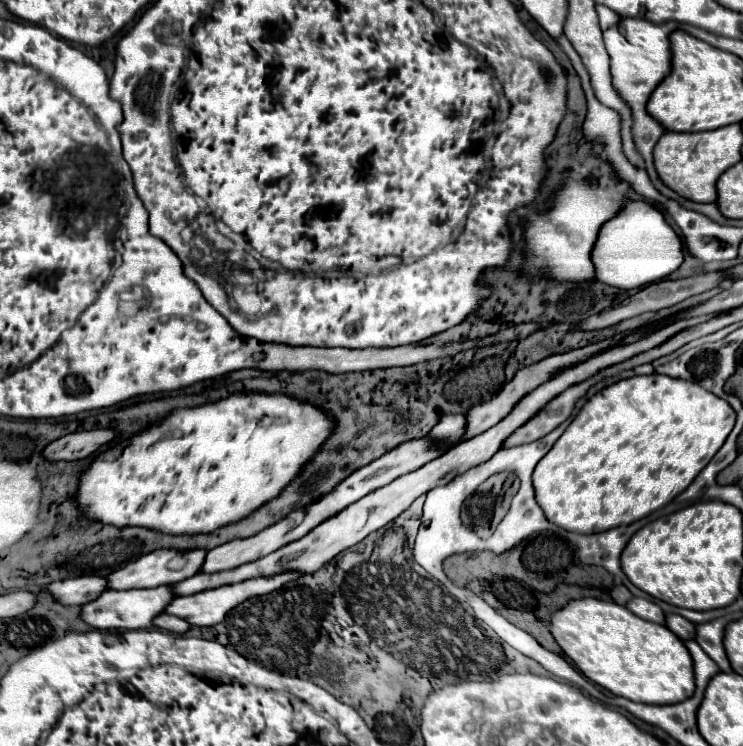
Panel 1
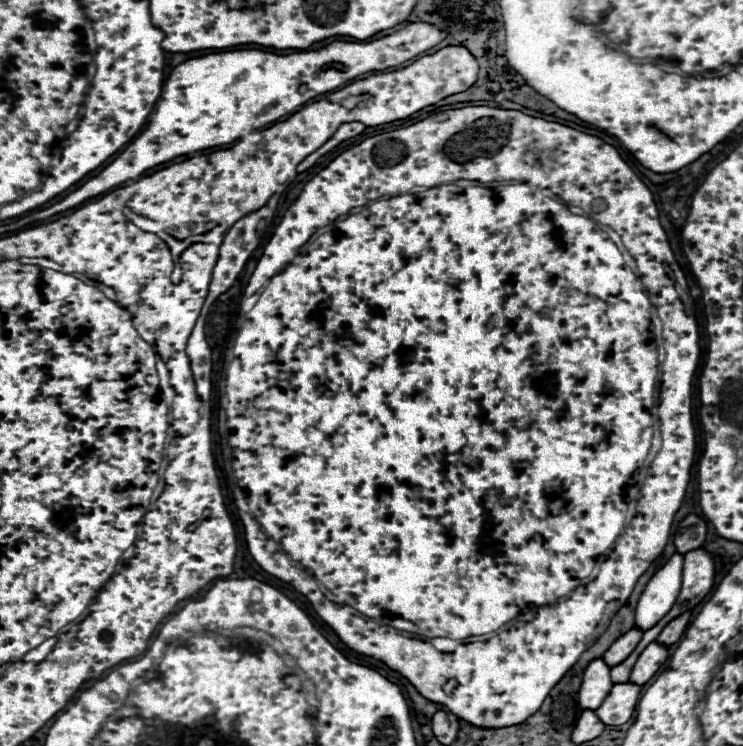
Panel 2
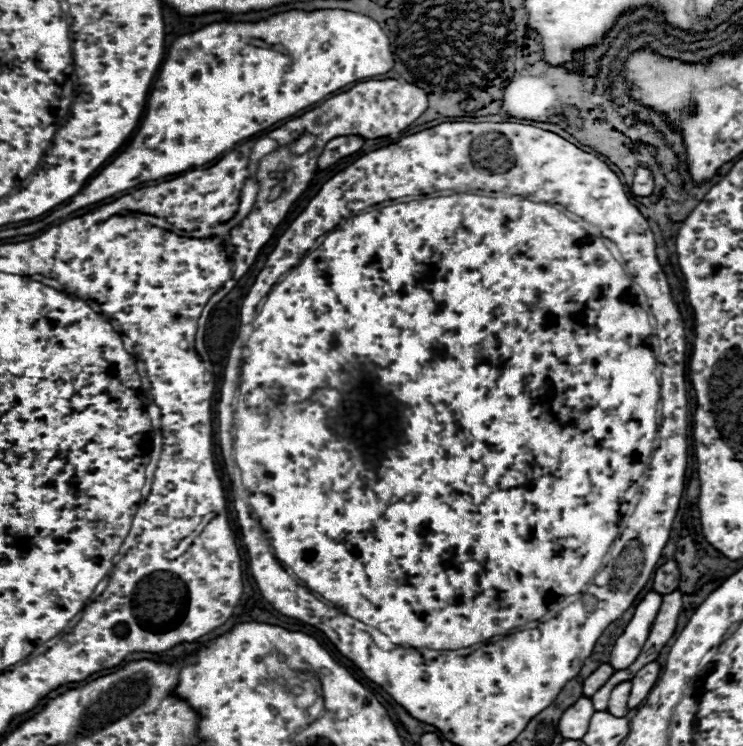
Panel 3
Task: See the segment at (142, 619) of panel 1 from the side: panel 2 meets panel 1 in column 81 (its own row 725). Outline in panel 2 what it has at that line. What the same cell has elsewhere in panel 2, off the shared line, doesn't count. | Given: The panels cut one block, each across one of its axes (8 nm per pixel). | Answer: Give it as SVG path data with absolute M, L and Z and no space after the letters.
M626 682L626 684L614 684L610 694L606 696L604 704L596 710L598 718L608 726L620 726L628 722L636 710L636 704L640 700L640 686Z

